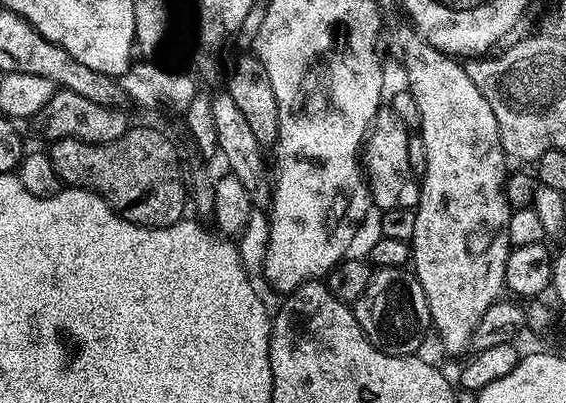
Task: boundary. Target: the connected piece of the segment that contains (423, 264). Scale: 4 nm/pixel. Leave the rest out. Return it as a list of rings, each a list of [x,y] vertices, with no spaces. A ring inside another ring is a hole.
[[[410,24],[395,26],[391,35],[386,35],[385,50],[403,65],[407,73],[406,89],[411,91],[417,108],[420,109],[418,133],[425,140],[425,160],[427,167],[421,176],[419,205],[415,210],[417,225],[411,237],[411,262],[413,273],[425,292],[429,304],[433,334],[451,354],[459,354],[467,345],[472,345],[475,330],[481,324],[485,312],[498,302],[505,287],[505,260],[509,243],[507,225],[512,208],[504,194],[505,155],[497,116],[489,108],[489,100],[477,92],[477,84],[469,80],[466,65],[459,66],[454,57],[444,54]]]

